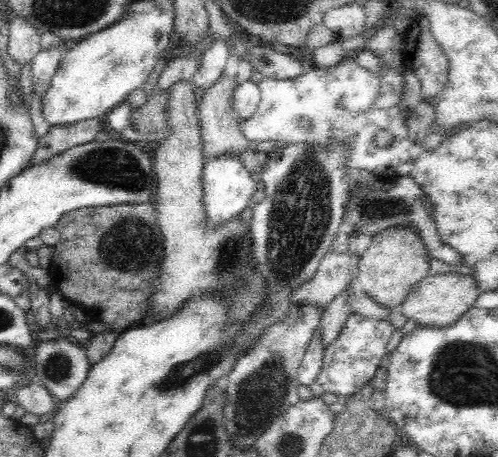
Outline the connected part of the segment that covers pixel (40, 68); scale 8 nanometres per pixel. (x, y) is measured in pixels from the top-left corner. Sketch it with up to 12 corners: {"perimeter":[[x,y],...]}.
{"perimeter":[[41,48],[31,62],[33,87],[44,92],[60,67],[62,48]]}

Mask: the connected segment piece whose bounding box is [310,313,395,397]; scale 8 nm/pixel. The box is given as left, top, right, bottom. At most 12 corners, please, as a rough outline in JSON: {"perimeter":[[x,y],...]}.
{"perimeter":[[352,313],[324,351],[313,396],[349,397],[388,357],[388,320]]}

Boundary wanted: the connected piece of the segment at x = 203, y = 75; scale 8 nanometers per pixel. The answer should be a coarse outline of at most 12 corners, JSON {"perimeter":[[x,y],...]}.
{"perimeter":[[216,39],[192,80],[206,92],[224,76],[231,55]]}

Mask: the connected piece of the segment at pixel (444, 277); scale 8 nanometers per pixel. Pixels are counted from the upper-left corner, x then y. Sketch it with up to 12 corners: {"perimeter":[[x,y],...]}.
{"perimeter":[[428,275],[400,306],[419,327],[446,328],[474,307],[473,276]]}

